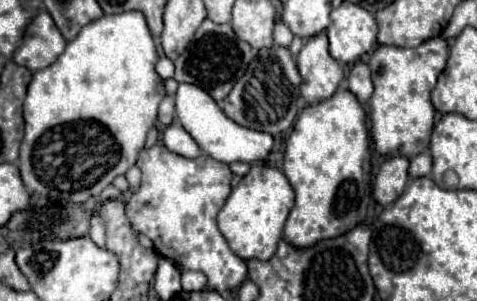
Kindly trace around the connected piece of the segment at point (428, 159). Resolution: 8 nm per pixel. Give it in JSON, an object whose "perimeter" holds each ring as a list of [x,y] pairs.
{"perimeter":[[[424,151],[424,153],[410,159],[410,177],[412,179],[430,175],[430,171],[432,171],[432,155],[428,151]]]}

